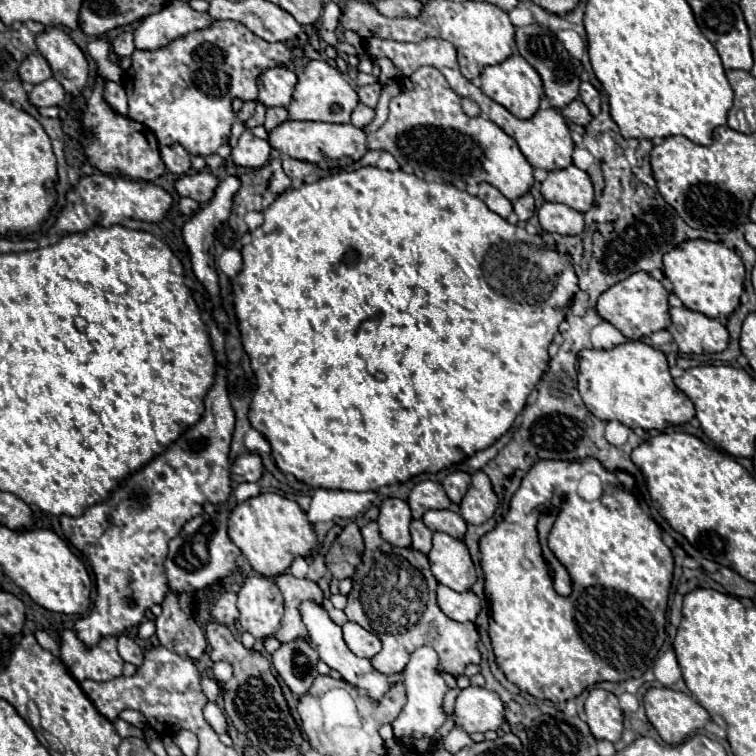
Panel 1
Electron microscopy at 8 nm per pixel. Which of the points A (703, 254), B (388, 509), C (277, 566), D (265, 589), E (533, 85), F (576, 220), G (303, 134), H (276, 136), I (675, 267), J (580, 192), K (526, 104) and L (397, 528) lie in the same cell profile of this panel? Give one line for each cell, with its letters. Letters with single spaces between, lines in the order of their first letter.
A I
B L
C
D
E K
F
G H
J

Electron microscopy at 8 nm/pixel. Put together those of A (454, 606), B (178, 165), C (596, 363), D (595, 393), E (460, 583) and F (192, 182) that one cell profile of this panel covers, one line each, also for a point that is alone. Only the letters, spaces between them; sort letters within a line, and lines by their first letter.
A
B
C D
E
F

